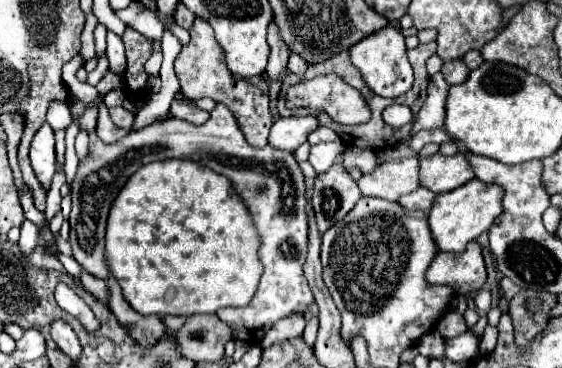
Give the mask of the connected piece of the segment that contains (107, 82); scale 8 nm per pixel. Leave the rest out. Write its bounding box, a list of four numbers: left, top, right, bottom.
[96,68,120,94]

